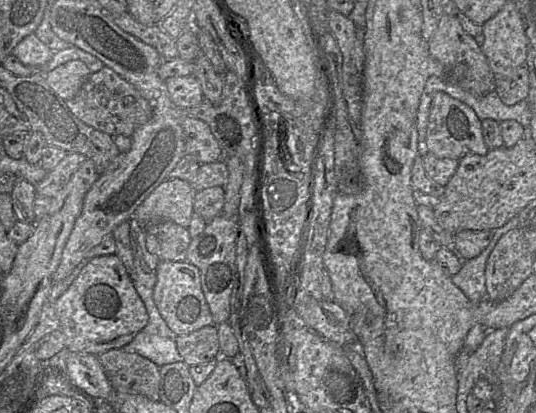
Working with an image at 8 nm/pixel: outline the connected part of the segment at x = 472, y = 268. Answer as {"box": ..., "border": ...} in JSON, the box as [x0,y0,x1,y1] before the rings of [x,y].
{"box":[452,215,519,302],"border":[[[516,215],[502,227],[496,229],[489,245],[477,257],[464,261],[459,273],[452,277],[453,283],[462,290],[470,301],[479,302],[487,299],[485,271],[488,258],[499,239],[518,226],[519,217]]]}

